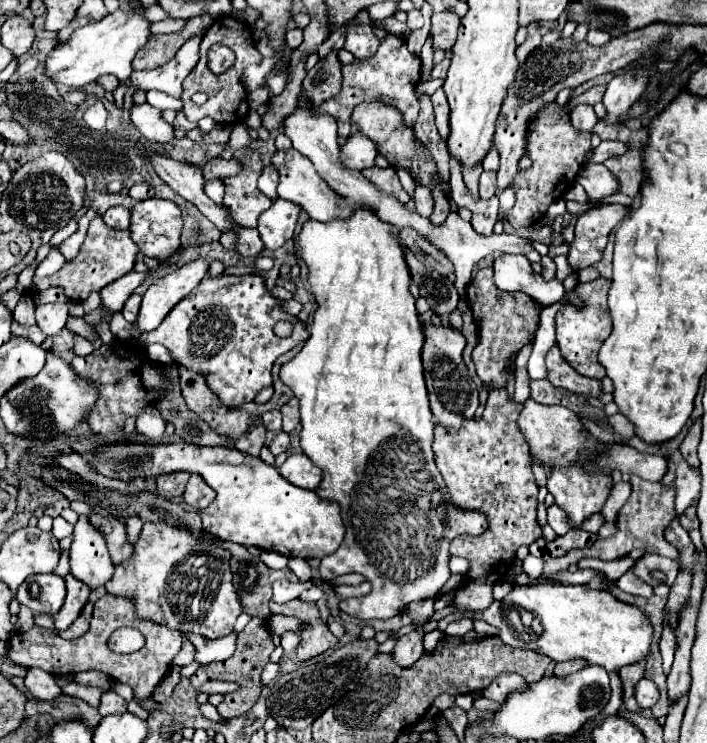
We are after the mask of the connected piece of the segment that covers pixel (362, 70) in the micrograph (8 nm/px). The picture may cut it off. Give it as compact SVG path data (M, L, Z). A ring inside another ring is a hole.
M391 36L389 40L381 42L377 54L369 60L353 60L351 64L343 66L343 84L341 84L341 92L339 98L329 98L325 102L321 102L317 108L313 108L319 114L329 114L337 120L339 126L339 136L347 138L349 136L349 128L351 128L351 112L357 104L361 102L375 102L381 100L387 106L397 108L403 114L405 124L413 126L417 112L419 112L419 104L415 104L415 84L421 80L421 60L419 56L411 54L407 50L407 44L403 38L395 38Z

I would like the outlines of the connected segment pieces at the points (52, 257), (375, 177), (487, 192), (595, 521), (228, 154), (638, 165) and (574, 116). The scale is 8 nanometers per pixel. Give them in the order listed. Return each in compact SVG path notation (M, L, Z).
M51 248L49 256L39 264L35 276L49 276L49 274L57 272L63 264L65 264L65 256L61 254L61 250L59 248Z
M373 166L373 168L367 168L367 170L361 170L361 174L373 182L377 188L381 188L383 192L389 192L393 194L395 198L399 198L401 202L409 202L409 194L403 190L399 178L397 178L397 172L389 166L389 168L379 168L379 166Z
M483 172L479 178L479 196L483 200L489 200L495 194L497 186L495 186L495 172Z
M601 513L593 514L590 518L588 518L581 526L580 529L583 531L587 531L590 533L597 534L599 529L604 524L605 520Z
M245 122L234 127L229 141L226 144L226 149L222 151L219 158L230 160L237 150L246 150L250 144L249 128Z
M629 150L623 156L609 158L605 166L619 178L622 194L629 194L629 197L634 199L639 193L643 180L643 152Z
M579 104L579 106L575 106L575 108L571 110L569 118L571 118L573 128L577 128L579 132L591 132L593 126L597 124L597 116L595 116L595 112L593 112L593 106L589 106L589 104Z

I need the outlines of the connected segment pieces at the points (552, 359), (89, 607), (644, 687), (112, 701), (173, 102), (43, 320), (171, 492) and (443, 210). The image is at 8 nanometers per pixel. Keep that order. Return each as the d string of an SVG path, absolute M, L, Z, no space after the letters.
M554 346L549 351L549 354L545 356L545 362L548 370L547 379L553 386L565 388L565 390L575 392L575 394L581 394L581 396L587 396L589 394L589 396L597 398L601 394L599 380L585 378L585 376L577 374L569 364L565 364L565 360L561 358L557 346Z
M88 601L77 620L67 630L59 632L59 635L67 640L73 640L84 635L89 630L93 609L94 603Z
M643 678L635 688L635 698L641 708L651 708L659 700L659 690L651 680Z
M113 690L105 692L101 696L101 704L99 704L99 714L101 716L109 716L109 714L121 714L127 712L127 700L121 698L119 694L115 694Z
M151 90L147 92L147 102L151 102L155 108L159 110L165 110L165 108L171 108L171 110L181 110L183 108L183 102L177 100L177 98L171 98L163 92L157 92L157 90Z
M53 302L53 304L41 304L35 310L35 320L39 330L45 336L55 336L65 328L69 310L67 310L67 302Z
M173 472L173 474L165 474L165 476L157 476L155 484L157 484L157 492L163 498L173 498L173 496L181 496L185 490L185 484L189 480L187 472Z
M433 184L431 186L431 192L433 192L433 214L431 214L431 222L433 224L443 224L447 214L449 214L449 204L447 204L447 196L443 194L441 186L439 184Z

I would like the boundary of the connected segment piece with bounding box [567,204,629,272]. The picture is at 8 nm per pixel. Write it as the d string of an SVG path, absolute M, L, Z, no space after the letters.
M603 204L585 212L575 224L573 242L569 242L567 262L573 272L593 266L603 258L603 250L609 242L609 234L615 226L629 216L629 208L621 204Z

